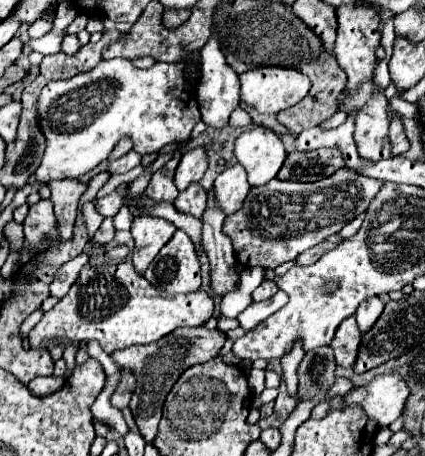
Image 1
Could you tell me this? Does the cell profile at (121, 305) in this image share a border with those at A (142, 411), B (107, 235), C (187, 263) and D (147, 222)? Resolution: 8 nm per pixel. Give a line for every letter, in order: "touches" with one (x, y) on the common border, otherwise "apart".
A: touches (158, 339)
B: apart
C: touches (165, 290)
D: touches (135, 268)

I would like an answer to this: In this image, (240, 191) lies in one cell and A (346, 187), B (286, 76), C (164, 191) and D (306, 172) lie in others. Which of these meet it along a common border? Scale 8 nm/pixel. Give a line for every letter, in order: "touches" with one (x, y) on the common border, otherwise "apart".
A: touches (242, 203)
B: apart
C: apart
D: apart

